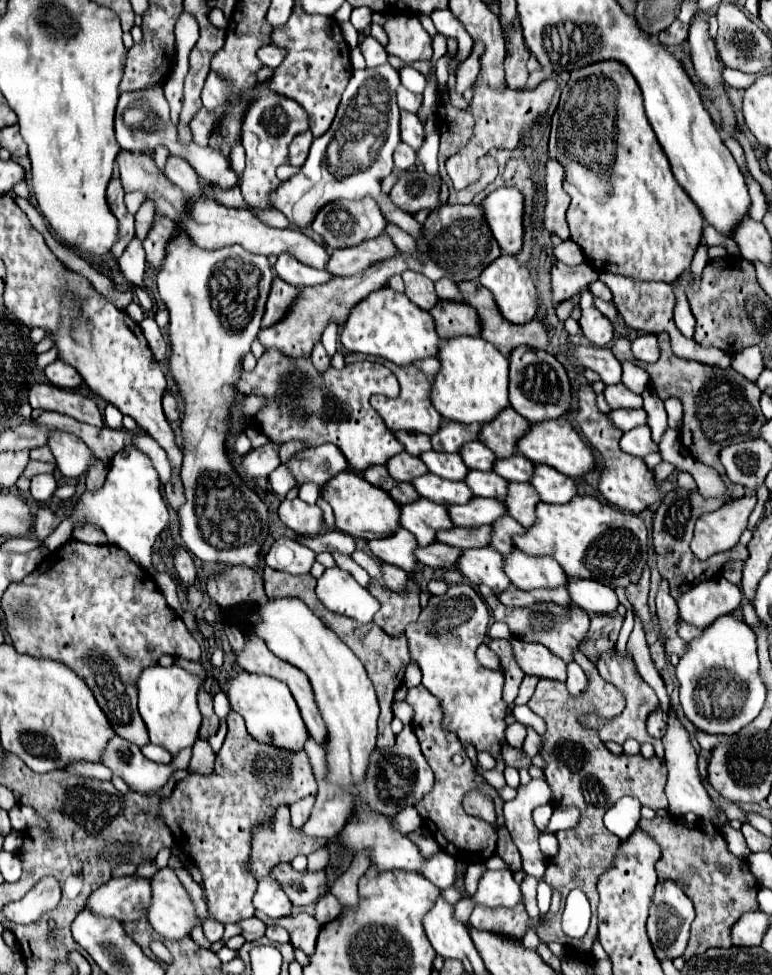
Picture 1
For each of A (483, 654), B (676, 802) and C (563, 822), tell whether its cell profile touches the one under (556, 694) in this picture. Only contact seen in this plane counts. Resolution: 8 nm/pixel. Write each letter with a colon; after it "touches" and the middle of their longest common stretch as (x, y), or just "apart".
A: apart
B: touches (666, 783)
C: touches (580, 814)

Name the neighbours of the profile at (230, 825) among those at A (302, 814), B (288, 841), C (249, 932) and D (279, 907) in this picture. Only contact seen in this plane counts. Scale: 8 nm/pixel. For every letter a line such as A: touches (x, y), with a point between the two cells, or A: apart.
A: touches (301, 798)
B: touches (250, 840)
C: touches (245, 918)
D: touches (253, 896)

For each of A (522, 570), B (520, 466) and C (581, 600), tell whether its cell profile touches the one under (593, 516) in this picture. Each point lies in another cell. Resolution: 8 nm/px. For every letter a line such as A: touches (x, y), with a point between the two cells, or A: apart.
A: touches (548, 556)
B: apart
C: touches (593, 581)

